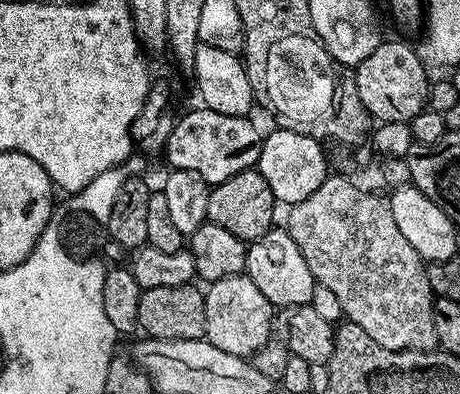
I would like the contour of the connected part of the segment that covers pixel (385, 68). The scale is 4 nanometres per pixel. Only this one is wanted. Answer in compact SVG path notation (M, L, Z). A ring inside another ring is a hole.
M385 38L370 57L354 68L358 97L362 97L362 105L366 105L373 120L411 124L412 119L428 107L430 78L427 70L429 68L415 46L400 39Z

